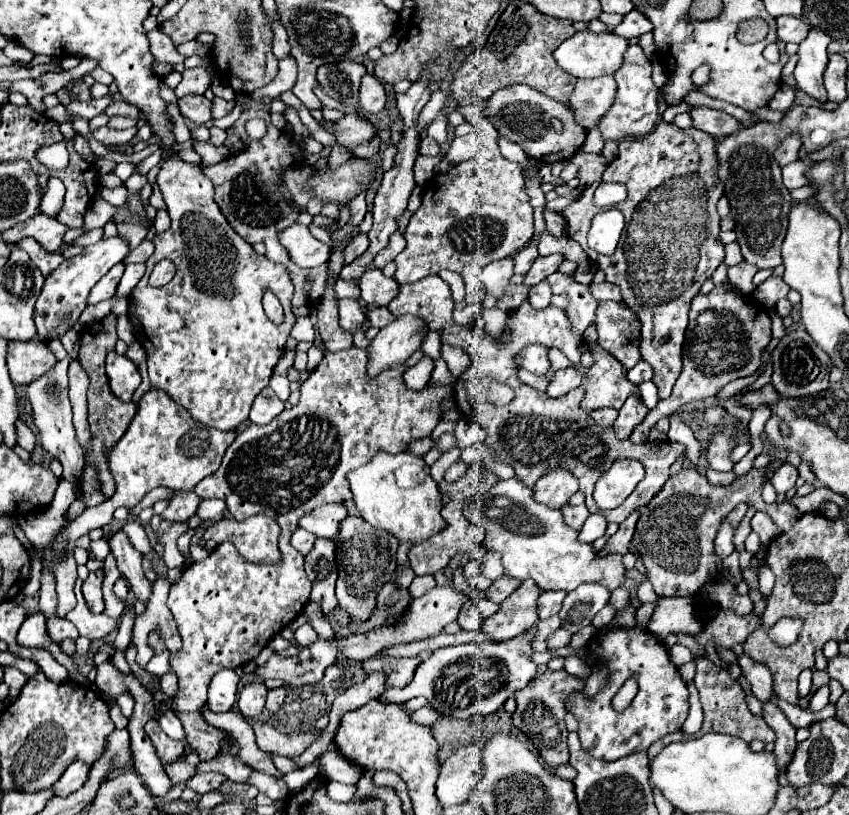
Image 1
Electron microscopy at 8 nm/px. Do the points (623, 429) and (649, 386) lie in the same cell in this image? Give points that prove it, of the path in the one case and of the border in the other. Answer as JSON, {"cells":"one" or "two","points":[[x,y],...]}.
{"cells":"two","points":[[640,396],[643,400],[643,403],[648,407],[649,410]]}

